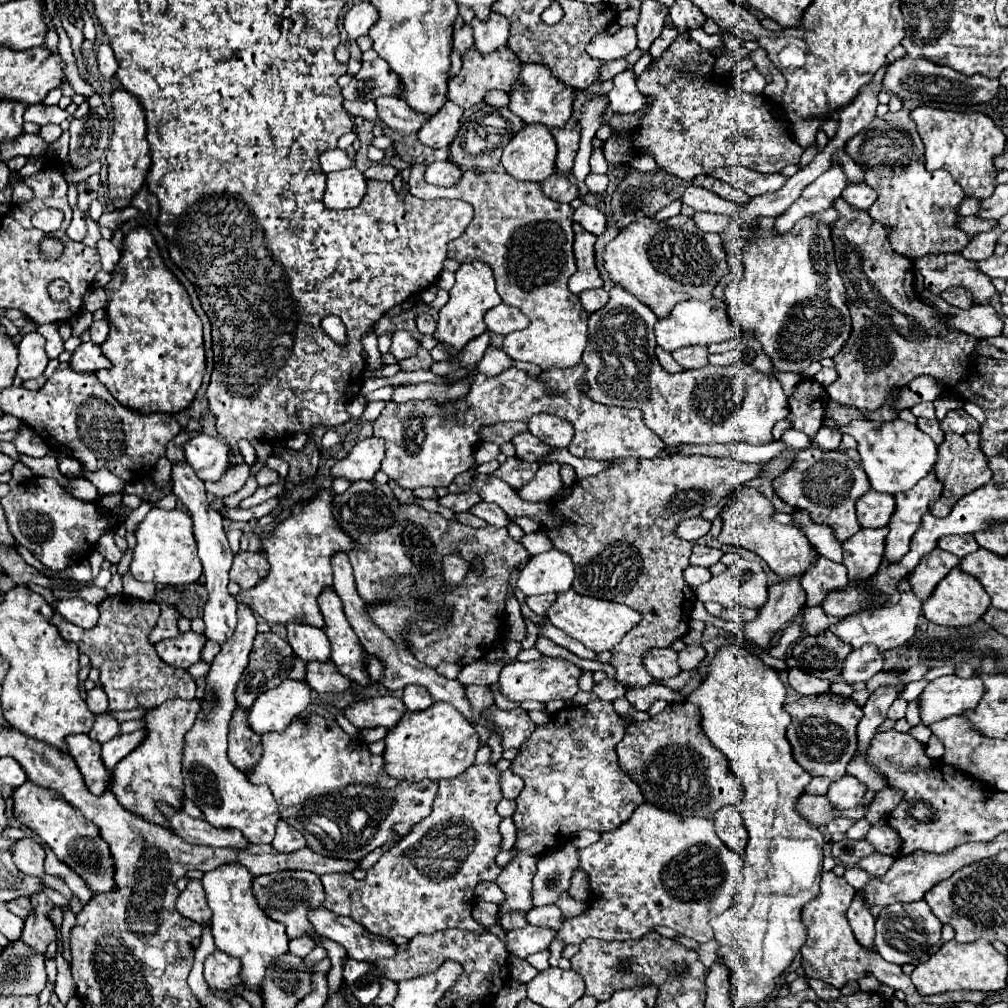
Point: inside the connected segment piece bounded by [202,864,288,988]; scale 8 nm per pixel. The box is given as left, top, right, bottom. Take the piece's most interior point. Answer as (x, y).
(240, 928)

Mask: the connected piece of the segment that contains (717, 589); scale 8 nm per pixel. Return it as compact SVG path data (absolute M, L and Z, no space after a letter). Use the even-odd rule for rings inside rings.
M738 560L722 574L712 576L706 584L698 586L696 596L700 602L714 600L724 608L734 608L736 602L736 606L758 610L768 600L766 572L760 564Z

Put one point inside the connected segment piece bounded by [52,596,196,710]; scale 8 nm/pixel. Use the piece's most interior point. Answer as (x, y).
(132, 674)

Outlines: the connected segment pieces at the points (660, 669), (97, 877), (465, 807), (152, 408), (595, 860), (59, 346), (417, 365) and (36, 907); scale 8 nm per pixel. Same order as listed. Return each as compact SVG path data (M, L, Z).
M650 648L650 650L646 650L642 664L652 674L652 678L656 678L656 680L680 674L678 656L672 648Z
M26 780L22 786L14 788L12 802L16 820L38 834L40 840L44 840L62 862L84 878L92 892L108 892L114 888L114 860L108 844L100 838L98 828L90 824L76 808L72 808L56 790L42 788Z
M474 764L470 766L466 772L462 772L460 776L456 778L448 778L448 780L440 780L440 788L438 788L438 794L436 794L436 800L434 800L434 806L432 806L432 814L426 816L424 820L420 820L400 842L396 842L396 846L392 850L388 850L368 872L366 872L366 878L364 880L356 880L352 874L346 874L346 872L334 872L334 874L326 874L322 876L322 884L324 884L324 890L326 890L326 900L324 900L324 906L328 910L332 910L334 914L338 916L350 916L354 922L362 924L368 932L376 934L376 936L384 936L388 940L394 940L396 936L404 936L404 938L414 938L416 934L434 934L438 930L448 930L448 928L462 928L462 930L468 930L468 932L474 932L474 934L486 934L488 928L484 928L482 924L478 924L474 918L472 918L472 890L476 888L476 884L480 880L496 880L502 872L502 866L496 864L496 856L500 854L500 844L502 844L502 836L498 832L498 824L500 824L500 816L496 812L496 804L502 800L502 788L500 788L500 770L494 766L494 764Z
M136 226L124 236L124 248L120 262L112 272L112 280L106 284L106 320L110 322L108 340L102 344L102 352L112 362L110 370L98 370L98 380L120 400L122 404L140 412L166 412L176 414L190 406L202 376L206 370L206 352L202 340L202 322L192 308L190 296L180 280L164 264L160 250L152 234L144 226Z
M648 802L640 804L630 820L618 828L602 832L596 844L578 850L578 858L580 868L590 878L594 900L588 902L590 908L586 914L564 920L558 938L566 944L580 944L586 938L638 940L656 926L668 926L682 936L694 938L698 942L710 942L714 938L714 930L708 922L730 906L736 894L736 886L742 880L742 858L716 836L712 818L682 818Z
M56 324L38 326L38 332L46 338L46 354L48 354L48 358L58 358L64 352L64 340L58 336L56 328L58 328Z
M420 346L414 356L398 362L398 366L402 368L402 372L412 372L412 370L420 370L420 368L430 370L432 364L434 364L434 360L432 360L432 356L430 356L430 350L426 350L424 346Z
M36 892L34 896L30 896L30 902L32 914L24 920L22 940L26 940L26 944L32 944L32 948L36 948L38 952L46 952L46 946L56 938L54 926L48 918L48 912L54 908L54 902L48 902L48 896L44 892Z

